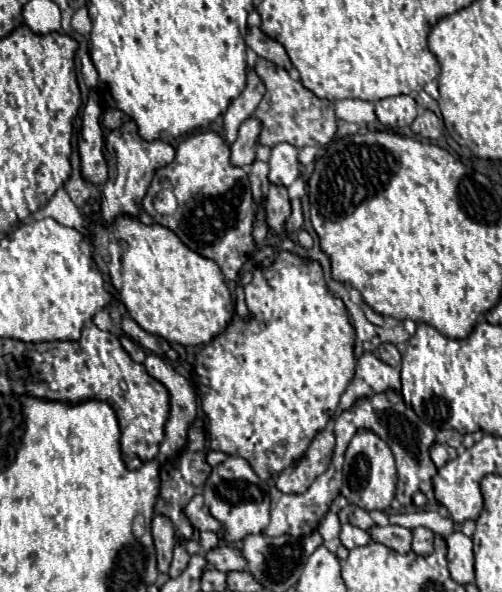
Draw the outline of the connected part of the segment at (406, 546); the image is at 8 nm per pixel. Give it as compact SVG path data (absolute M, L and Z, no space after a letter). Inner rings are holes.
M374 526L368 530L374 542L380 542L400 554L410 552L410 544L412 544L412 530L410 528L402 528L402 526Z

